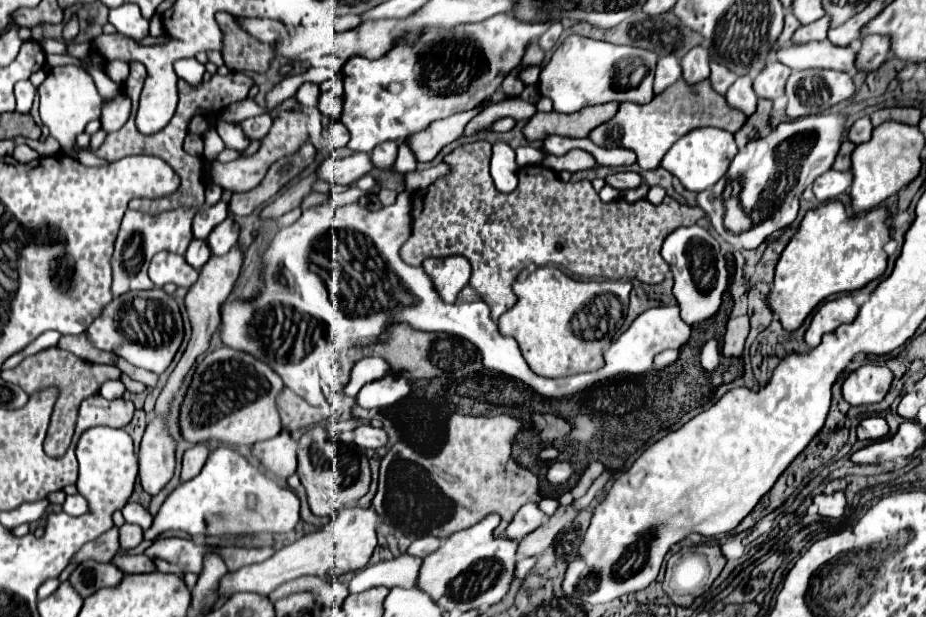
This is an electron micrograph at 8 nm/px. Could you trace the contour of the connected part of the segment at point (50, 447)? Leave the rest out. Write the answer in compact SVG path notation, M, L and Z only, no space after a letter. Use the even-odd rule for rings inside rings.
M51 346L51 348L45 348L45 350L37 352L37 354L33 354L33 356L27 356L13 370L3 370L1 378L7 380L7 382L13 382L17 386L21 386L27 394L33 394L33 392L37 392L41 388L47 388L47 386L59 386L61 394L59 394L59 398L55 402L43 443L43 448L47 452L47 456L57 458L61 457L61 454L69 448L81 400L97 394L99 388L101 388L101 384L105 380L117 380L117 378L121 378L121 370L117 366L97 366L97 364L85 362L85 360L77 358L75 354L69 354L67 350L61 350L59 346Z

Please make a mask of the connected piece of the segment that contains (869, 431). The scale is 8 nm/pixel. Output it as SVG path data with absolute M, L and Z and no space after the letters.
M883 416L865 418L857 426L857 438L859 440L881 440L887 436L887 432L889 432L889 426L887 426Z

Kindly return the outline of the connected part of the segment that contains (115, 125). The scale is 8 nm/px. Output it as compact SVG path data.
M119 94L113 100L103 102L103 114L101 114L101 124L107 132L119 130L131 114L131 100L125 94Z

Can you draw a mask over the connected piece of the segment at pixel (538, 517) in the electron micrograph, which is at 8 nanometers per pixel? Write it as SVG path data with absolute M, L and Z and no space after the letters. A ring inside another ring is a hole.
M535 502L525 504L513 518L513 522L507 528L507 536L513 540L521 540L525 538L529 532L533 532L535 528L539 528L545 522L545 514L541 514L539 506Z

